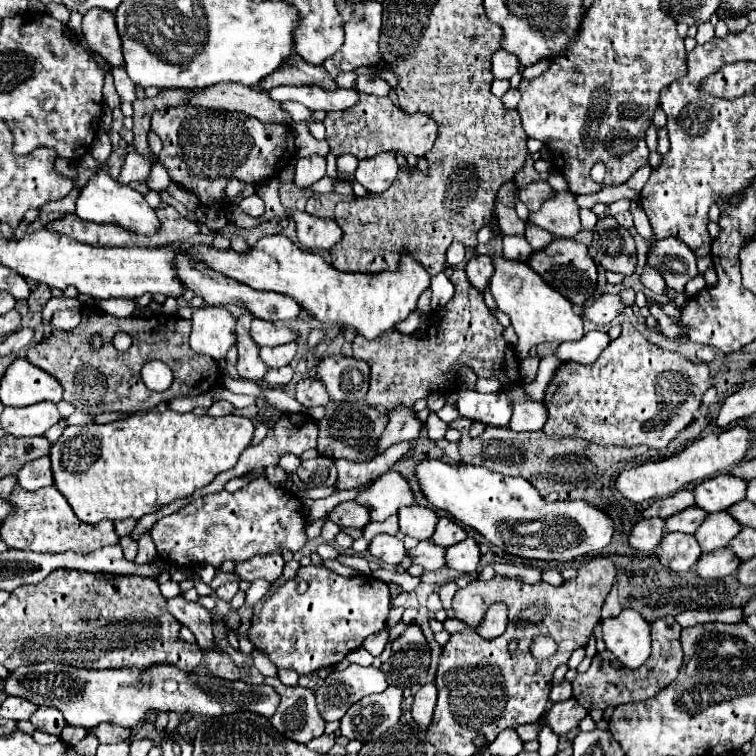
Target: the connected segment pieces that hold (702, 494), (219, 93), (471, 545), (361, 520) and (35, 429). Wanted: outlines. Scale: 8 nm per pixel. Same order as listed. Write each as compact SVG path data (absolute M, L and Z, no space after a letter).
M719 474L717 478L709 478L693 488L695 506L705 512L721 512L731 504L745 498L747 482L741 478L733 478L729 474Z
M227 82L221 86L211 86L205 90L195 90L191 96L191 106L205 106L211 110L243 112L257 118L263 124L287 124L293 126L293 118L281 108L281 102L273 100L267 92L249 86L237 86Z
M465 538L459 544L453 544L445 550L445 564L457 572L471 574L477 570L477 564L481 560L479 546L473 538Z
M349 500L349 502L341 502L339 506L335 506L333 512L329 514L329 520L335 522L337 526L363 528L365 524L369 524L369 510L365 510L357 502Z
M39 402L27 408L5 408L1 426L11 436L43 436L59 420L61 414L53 402Z

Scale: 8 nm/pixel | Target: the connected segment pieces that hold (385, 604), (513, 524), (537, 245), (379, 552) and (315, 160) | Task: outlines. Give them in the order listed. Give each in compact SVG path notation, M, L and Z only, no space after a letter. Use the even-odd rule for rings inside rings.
M301 566L297 572L295 580L287 580L285 584L281 584L263 604L261 614L253 614L251 616L251 628L247 632L249 642L263 650L269 660L279 668L291 668L297 674L311 674L317 672L321 668L331 668L335 664L339 664L349 652L357 650L363 640L385 628L387 616L389 616L389 586L373 576L353 576L353 578L345 578L335 574L333 570L325 568L325 566ZM299 580L307 580L309 582L309 590L305 594L297 592L297 582Z
M421 460L415 466L415 476L419 480L423 496L427 498L427 502L431 506L451 514L463 526L469 526L475 532L479 532L487 542L491 542L497 548L501 548L503 552L519 556L519 558L567 562L567 560L575 560L579 556L585 556L589 552L597 552L597 550L605 548L613 536L613 520L605 512L593 508L591 504L587 504L583 500L545 502L525 478L503 476L503 474L487 470L485 466L473 466L473 464L449 466L441 460Z
M527 222L525 238L527 238L527 242L531 244L531 248L533 248L535 252L537 252L537 250L543 250L543 248L553 240L553 236L551 236L547 230L541 230L541 228L537 228L537 226L529 226L529 222Z
M379 534L369 542L369 554L385 564L391 566L399 566L399 562L405 556L405 548L403 548L403 540L399 536L391 536L391 534Z
M307 156L295 160L295 178L293 184L299 188L309 188L317 180L325 176L325 158L323 156Z

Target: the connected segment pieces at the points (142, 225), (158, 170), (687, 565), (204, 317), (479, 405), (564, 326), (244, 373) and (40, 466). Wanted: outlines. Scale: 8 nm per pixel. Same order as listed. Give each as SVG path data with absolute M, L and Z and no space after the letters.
M99 130L93 146L91 146L91 154L93 158L99 160L101 170L87 182L87 186L81 190L81 196L77 200L77 210L75 214L87 222L97 222L97 224L115 224L125 228L129 234L137 234L137 236L153 236L161 230L161 222L155 214L155 210L145 202L143 194L139 194L137 190L119 184L117 180L113 180L107 174L107 158L111 154L111 142L107 132Z
M155 162L153 170L151 170L151 176L149 176L149 180L147 180L147 186L149 186L151 190L155 190L155 192L163 192L171 182L173 182L173 180L171 180L167 168L165 168L161 162Z
M671 532L661 538L657 558L673 572L687 572L695 566L701 554L703 550L697 546L697 540L691 534Z
M205 306L193 310L191 322L191 348L197 354L223 360L227 350L235 344L235 316L221 306Z
M467 388L459 390L457 408L463 418L483 422L487 426L507 426L513 414L513 404L503 392L481 394Z
M495 258L493 264L495 264L495 274L489 282L489 288L497 302L497 308L511 318L511 326L519 336L519 344L515 346L519 358L525 358L529 350L541 342L549 340L567 342L567 340L579 340L583 336L583 320L579 314L575 314L573 304L567 298L563 298L557 290L549 288L543 282L543 278L531 270L529 264L511 262L505 258Z
M247 310L237 318L237 350L239 350L237 374L245 380L259 382L259 380L263 380L263 376L267 372L267 366L259 358L259 346L249 338L249 330L253 319L253 314L247 312Z
M41 456L29 464L25 464L17 472L17 482L25 490L39 490L53 484L53 474L49 466L49 456Z

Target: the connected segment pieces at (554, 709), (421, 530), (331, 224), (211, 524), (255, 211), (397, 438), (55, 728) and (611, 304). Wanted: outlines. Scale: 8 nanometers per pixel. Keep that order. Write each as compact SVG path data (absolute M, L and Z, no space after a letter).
M569 698L565 702L553 702L551 708L545 712L543 722L555 732L555 734L567 734L573 728L579 726L579 722L585 718L587 710L583 710L575 698Z
M413 504L413 506L399 508L397 516L399 516L399 530L405 536L411 536L417 540L429 540L435 532L437 514L431 508Z
M295 212L293 214L297 224L297 238L303 244L331 250L341 240L341 228L333 218L317 218L307 212Z
M257 472L255 478L237 492L215 492L193 500L179 512L163 516L149 530L159 558L183 568L195 568L209 562L219 568L225 560L243 562L255 554L279 552L281 544L291 552L305 546L305 518L301 502L285 488L271 486L265 472Z
M257 194L247 196L239 206L241 206L241 210L243 210L243 212L247 212L247 214L249 214L249 216L253 216L253 218L263 216L263 212L265 212L265 204L263 204L263 200L261 200Z
M413 410L389 412L389 424L375 444L375 454L385 452L389 446L393 446L397 442L415 440L419 436L419 430L421 430L421 422L415 418Z
M41 706L37 708L37 712L33 714L33 718L29 718L31 724L41 730L41 732L47 732L47 734L55 734L55 736L61 736L63 728L67 726L63 714L57 710L57 708L51 708L51 706Z
M603 294L597 302L585 306L583 314L587 320L595 324L609 324L623 310L625 310L625 304L621 302L619 294Z

